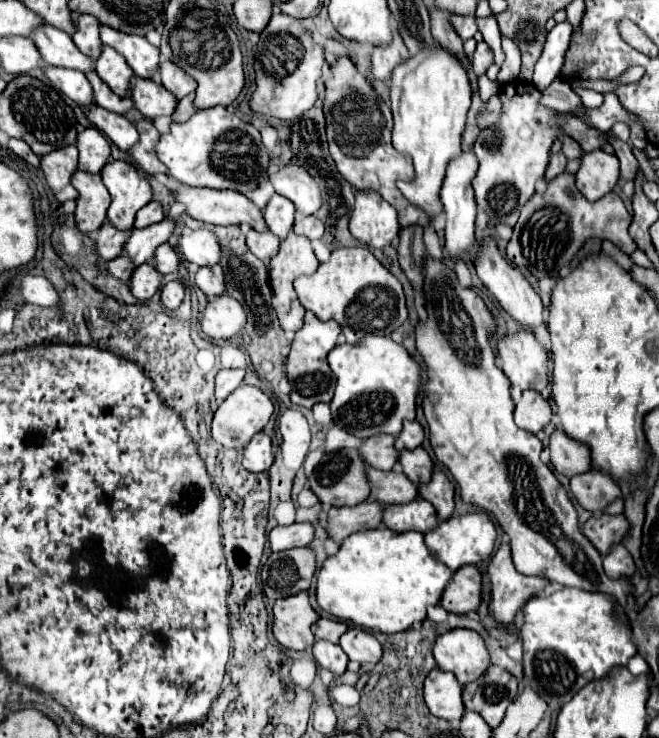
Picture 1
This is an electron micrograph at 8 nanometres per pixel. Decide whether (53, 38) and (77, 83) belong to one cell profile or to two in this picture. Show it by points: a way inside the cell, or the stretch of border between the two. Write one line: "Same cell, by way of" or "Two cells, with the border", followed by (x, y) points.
Two cells, with the border (45, 65), (56, 68), (74, 69), (86, 74)

